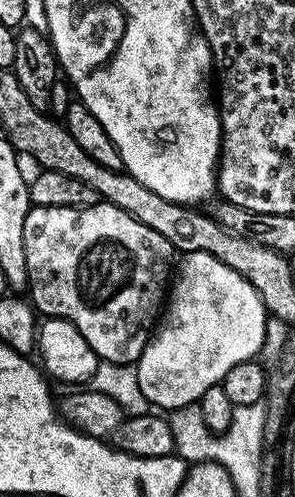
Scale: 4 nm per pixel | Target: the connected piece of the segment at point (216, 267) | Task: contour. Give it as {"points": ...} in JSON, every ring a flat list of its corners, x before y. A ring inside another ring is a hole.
{"points":[[207,252,187,254,180,260,181,267,178,270,176,267,175,281,172,283,163,317,146,344,145,351,135,363,143,396,147,396,147,400,154,407,162,406,157,408,165,412,196,403,205,392,220,384,227,372,235,368,235,364,256,359,264,343,267,319,261,297,255,292,255,288,251,288,251,284,247,284,247,280,243,280,243,276,239,276,239,272,227,268,227,264,215,260,215,256]]}

